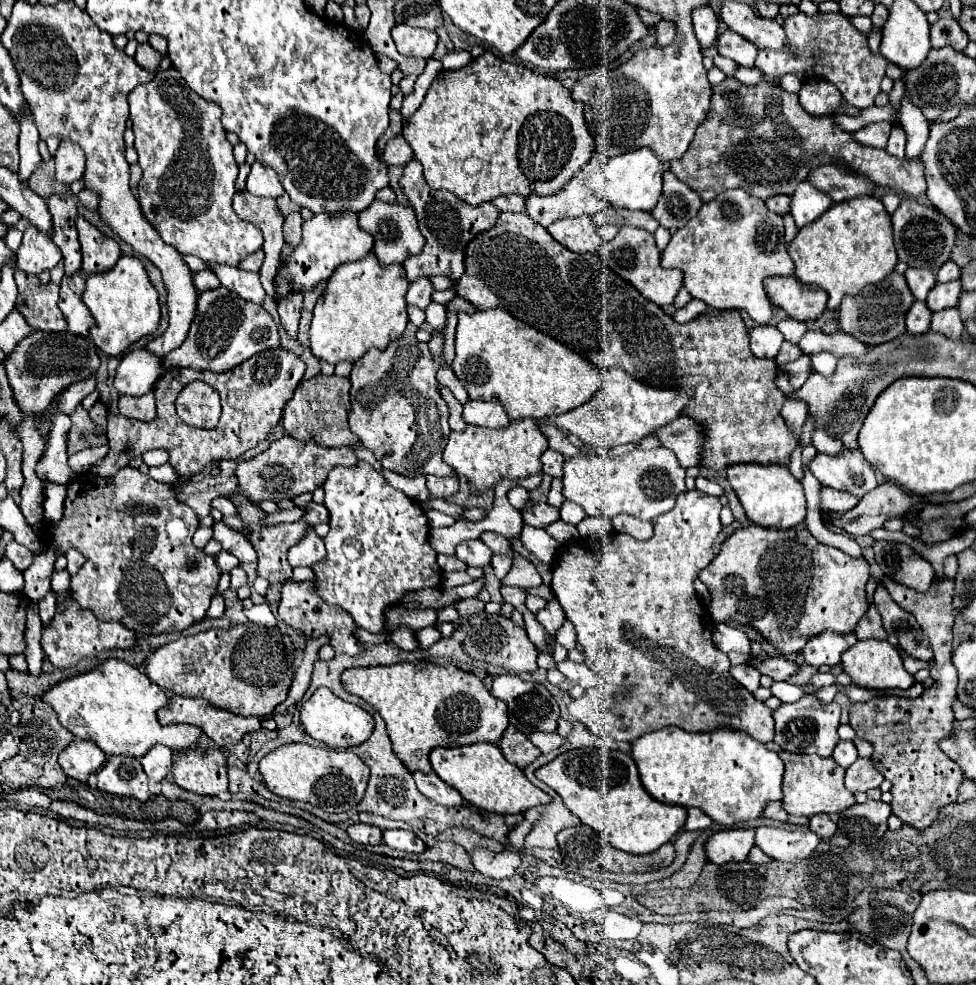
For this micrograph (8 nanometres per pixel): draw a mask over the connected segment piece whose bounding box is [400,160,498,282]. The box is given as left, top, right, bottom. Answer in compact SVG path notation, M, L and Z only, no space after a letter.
M410 160L404 166L400 188L414 206L418 216L418 228L426 238L424 250L416 256L410 256L404 262L408 282L414 282L422 276L448 276L452 280L460 278L464 272L464 244L468 244L468 240L476 236L476 232L488 230L492 222L496 222L498 216L496 206L490 202L484 202L480 206L470 206L460 202L460 198L454 196L452 192L444 192L444 190L438 190L438 200L436 200L434 192L428 188L422 176L422 164L418 160Z

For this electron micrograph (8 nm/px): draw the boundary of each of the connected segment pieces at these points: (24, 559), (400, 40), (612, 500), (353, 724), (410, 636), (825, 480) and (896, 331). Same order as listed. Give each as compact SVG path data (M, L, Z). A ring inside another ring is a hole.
M12 540L12 542L6 544L6 558L12 560L12 564L14 564L18 570L26 570L26 568L32 564L34 554L32 554L26 546L22 546L22 544L18 544L16 540Z
M396 24L392 28L392 40L400 54L414 58L432 58L432 52L438 44L434 30L420 30L408 24Z
M664 448L632 450L622 456L598 456L598 458L566 458L564 462L564 498L584 508L588 516L602 516L612 520L618 514L630 514L640 520L654 522L660 514L666 514L674 504L684 486L684 468L676 456Z
M318 688L300 708L300 724L314 738L330 748L352 748L362 744L374 730L374 718L356 704L350 704L338 696L334 696L328 688Z
M402 628L402 630L396 630L392 634L392 642L402 648L402 650L416 650L418 644L416 644L416 638L414 638L414 632L408 630L408 628Z
M846 450L844 456L816 454L816 458L810 462L810 470L820 480L820 484L850 492L858 498L878 486L874 470L864 460L860 450Z
M892 272L886 280L874 286L866 286L858 296L846 296L840 304L840 316L838 324L844 332L850 336L856 336L858 340L864 340L866 344L882 344L888 340L894 340L896 336L904 334L904 318L908 308L912 306L914 296L904 280L904 276Z

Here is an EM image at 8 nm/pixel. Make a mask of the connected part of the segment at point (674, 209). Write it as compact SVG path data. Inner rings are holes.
M664 170L662 196L656 208L650 212L658 224L664 228L682 228L692 216L698 214L700 206L700 196L682 180L678 180L670 170Z

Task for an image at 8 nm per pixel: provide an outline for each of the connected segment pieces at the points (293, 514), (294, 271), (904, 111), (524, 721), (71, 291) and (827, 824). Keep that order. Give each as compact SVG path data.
M294 506L294 508L289 510L282 510L282 512L276 512L276 514L270 514L268 518L266 518L266 524L276 524L276 522L295 522L303 518L304 508L298 508L298 506Z
M344 210L336 214L316 214L302 226L302 244L294 248L292 256L284 256L284 268L278 268L276 274L276 298L284 296L284 292L290 292L292 286L300 288L302 292L314 288L318 282L328 280L332 276L334 268L338 268L344 262L360 260L374 248L374 236L360 228L358 214Z
M908 92L902 96L900 104L900 124L908 134L908 144L906 144L906 158L920 156L924 150L924 144L928 140L930 132L930 122L924 118L924 114L910 104Z
M506 674L506 676L496 676L494 678L494 686L490 690L496 698L504 700L508 704L508 716L510 716L510 724L514 728L518 728L524 734L532 734L532 732L556 732L558 726L558 718L560 718L560 708L554 700L554 696L536 682L526 682L516 674Z
M78 270L72 276L64 276L60 282L60 310L68 322L68 332L76 332L88 336L88 324L92 324L92 316L88 316L88 308L84 308L82 292L84 292L84 272Z
M816 814L810 818L810 830L816 832L820 838L828 840L836 832L836 822L828 814Z

